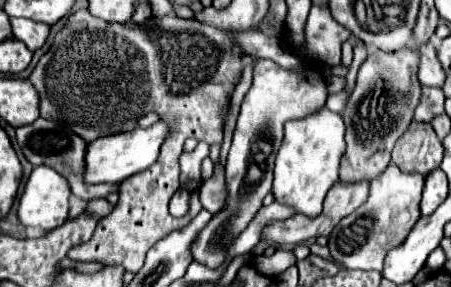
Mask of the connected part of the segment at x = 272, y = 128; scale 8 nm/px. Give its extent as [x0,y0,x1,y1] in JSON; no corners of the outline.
[192,54,326,268]

